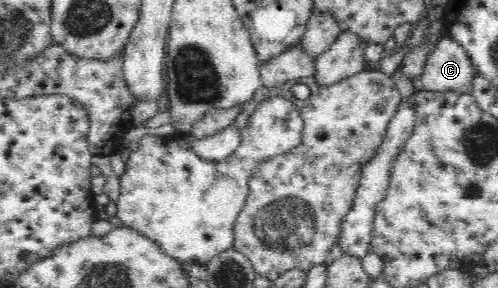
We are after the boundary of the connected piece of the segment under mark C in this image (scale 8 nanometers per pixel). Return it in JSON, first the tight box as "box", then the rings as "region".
{"box":[422,32,477,95],"region":[[[444,32],[441,36],[441,41],[439,45],[435,47],[433,53],[426,59],[426,64],[424,67],[424,72],[422,75],[423,89],[435,93],[460,93],[460,95],[468,95],[473,91],[473,77],[477,74],[471,65],[471,60],[467,55],[467,52],[453,41]]]}

